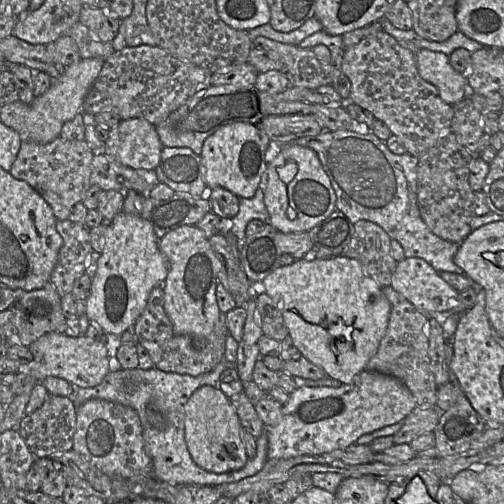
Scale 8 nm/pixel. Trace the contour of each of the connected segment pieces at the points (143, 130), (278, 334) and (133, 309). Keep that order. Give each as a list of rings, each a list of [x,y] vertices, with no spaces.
[[[144,118],[121,120],[104,142],[106,154],[134,169],[155,169],[162,148],[155,125]]]
[[[266,293],[257,295],[255,301],[261,319],[263,335],[278,341],[282,341],[288,337],[289,330],[277,302]]]
[[[118,213],[107,225],[104,246],[91,279],[86,299],[86,316],[107,334],[120,336],[134,326],[146,307],[148,297],[167,277],[169,264],[158,245],[152,224],[140,216]]]

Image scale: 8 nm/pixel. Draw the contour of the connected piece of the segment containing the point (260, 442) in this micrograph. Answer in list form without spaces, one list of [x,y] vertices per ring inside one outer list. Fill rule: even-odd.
[[[223,359],[211,371],[199,376],[163,372],[155,367],[148,370],[142,370],[138,367],[128,370],[118,369],[110,371],[103,381],[95,387],[79,388],[72,385],[72,392],[68,398],[76,408],[90,399],[103,399],[134,409],[143,428],[145,450],[153,462],[154,478],[168,482],[171,485],[189,486],[193,489],[198,486],[218,486],[224,483],[235,483],[255,475],[264,467],[268,460],[268,437],[266,431],[256,439],[257,452],[254,458],[249,459],[246,465],[239,470],[221,474],[206,471],[196,465],[185,441],[186,405],[190,397],[198,388],[206,385],[219,388],[220,376],[229,368],[235,369],[235,363],[230,363]],[[148,407],[161,413],[166,423],[164,428],[159,429],[149,423]]]

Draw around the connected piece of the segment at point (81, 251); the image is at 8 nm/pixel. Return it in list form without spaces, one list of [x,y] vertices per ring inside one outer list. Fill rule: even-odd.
[[[68,219],[57,220],[56,230],[62,237],[63,244],[49,282],[62,298],[71,293],[74,282],[85,273],[93,248],[90,244],[89,229],[84,224]]]

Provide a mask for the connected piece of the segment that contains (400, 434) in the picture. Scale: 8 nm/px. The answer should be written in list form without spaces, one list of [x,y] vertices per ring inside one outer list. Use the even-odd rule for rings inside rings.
[[[417,406],[404,419],[401,429],[393,436],[394,445],[409,444],[416,438],[435,431],[438,426],[440,411],[437,407],[422,408]]]

